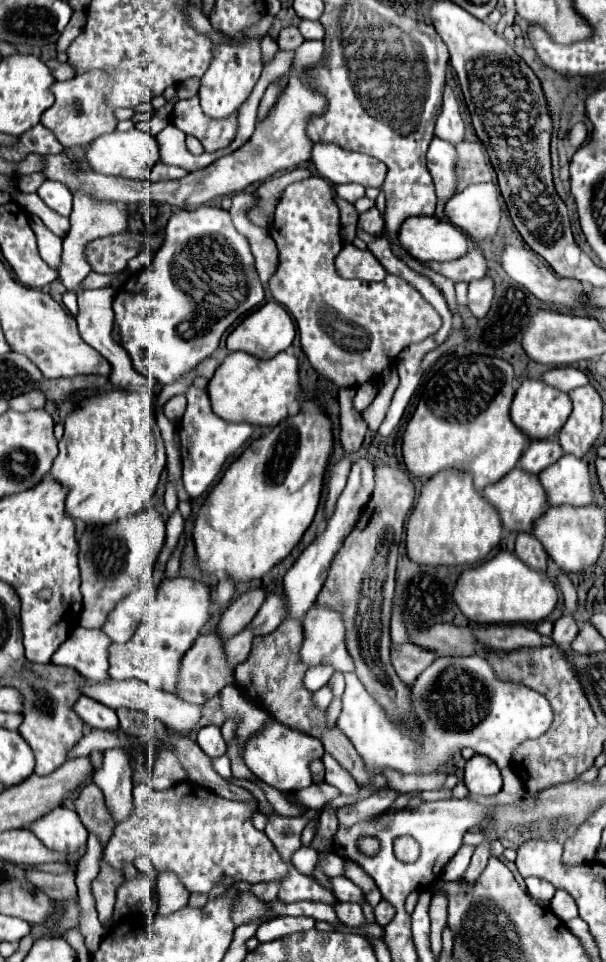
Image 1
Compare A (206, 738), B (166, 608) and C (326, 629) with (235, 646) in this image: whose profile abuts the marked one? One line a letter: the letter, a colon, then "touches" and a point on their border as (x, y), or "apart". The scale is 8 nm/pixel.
A: apart
B: apart
C: apart

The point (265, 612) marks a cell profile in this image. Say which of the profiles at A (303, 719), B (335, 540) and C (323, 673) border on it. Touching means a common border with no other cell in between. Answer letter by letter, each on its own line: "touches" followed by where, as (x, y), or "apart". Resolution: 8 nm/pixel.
A: touches (272, 631)
B: touches (285, 604)
C: apart

